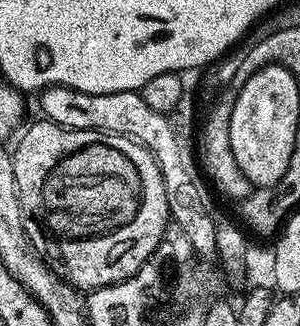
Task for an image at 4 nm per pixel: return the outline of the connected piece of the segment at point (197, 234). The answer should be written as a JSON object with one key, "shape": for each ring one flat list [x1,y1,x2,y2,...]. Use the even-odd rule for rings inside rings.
{"shape":[[48,86,40,91,41,110,46,119,68,130,108,130,111,134,131,137,153,153,165,178,165,191,172,221,186,234,193,246,194,255,209,260,216,255,215,226,211,187,203,177,203,171,195,161,195,154,181,143,177,130,172,126,170,115,160,114,147,104,144,93,135,90,88,94,74,86]]}

